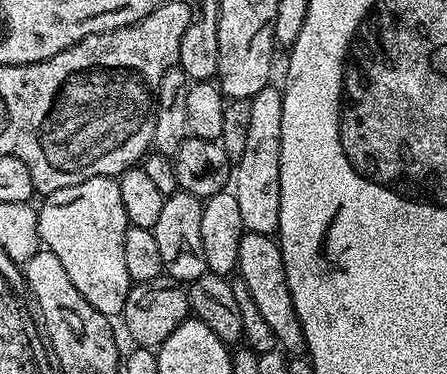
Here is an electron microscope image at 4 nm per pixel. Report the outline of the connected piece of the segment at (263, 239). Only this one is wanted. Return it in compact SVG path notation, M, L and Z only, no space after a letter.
M245 232L238 243L236 268L239 280L246 283L250 291L250 299L254 299L262 319L270 323L270 331L274 331L277 346L289 355L303 354L306 349L304 332L302 323L298 319L298 311L294 311L294 299L290 295L290 287L286 283L286 271L279 240L267 233Z

